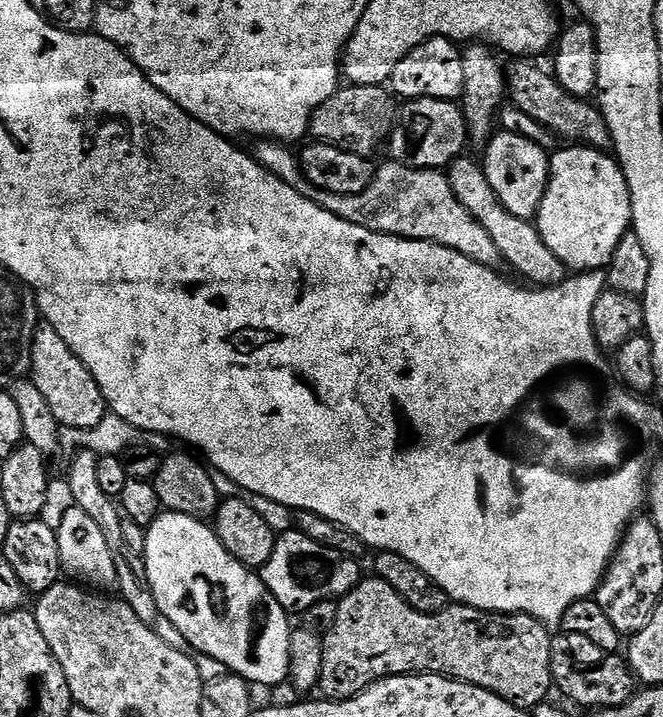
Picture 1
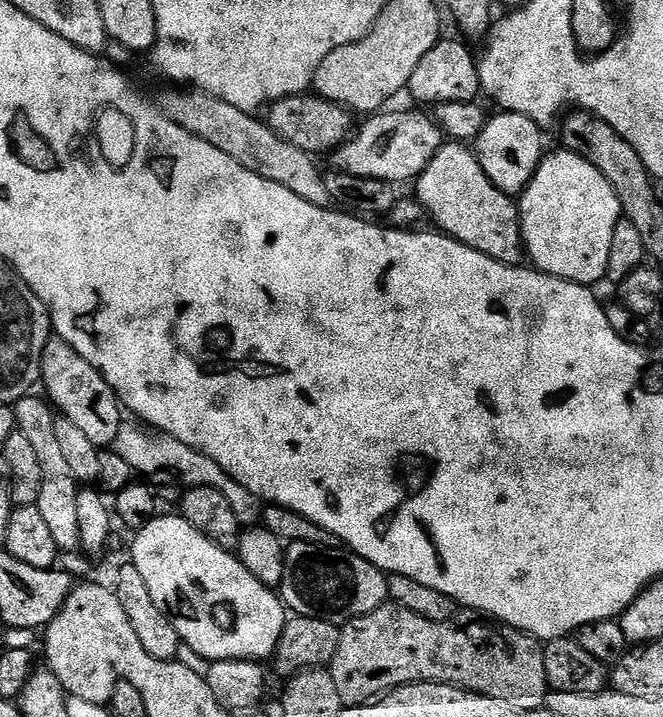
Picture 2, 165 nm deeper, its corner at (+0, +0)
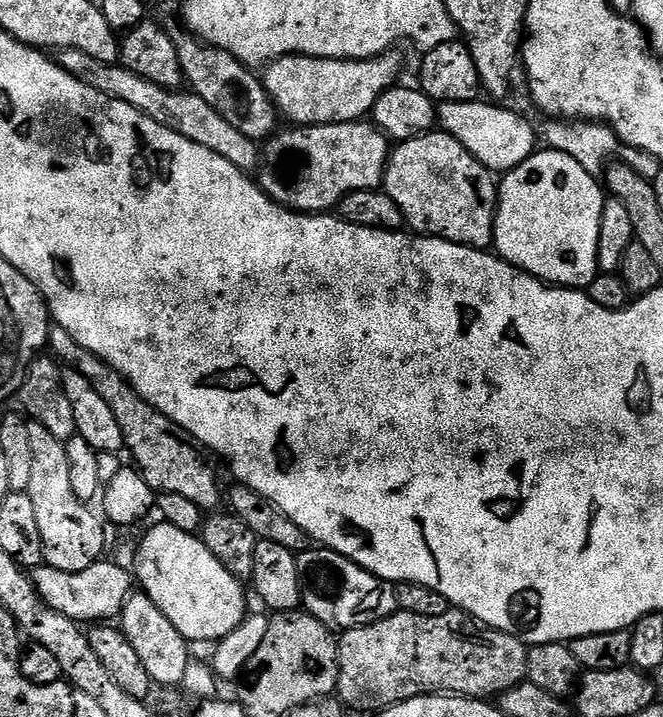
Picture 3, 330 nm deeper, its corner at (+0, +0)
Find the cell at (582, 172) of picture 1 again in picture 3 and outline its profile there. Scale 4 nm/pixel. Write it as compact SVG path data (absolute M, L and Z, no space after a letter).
M551 150L533 152L526 162L503 173L499 181L496 225L492 235L495 255L546 284L587 290L598 275L598 226L602 222L605 199L606 192L601 181L582 170L582 166L578 166L570 154Z

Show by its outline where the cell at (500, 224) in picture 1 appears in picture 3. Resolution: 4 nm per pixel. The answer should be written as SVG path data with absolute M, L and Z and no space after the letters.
M433 130L413 140L397 143L391 149L388 166L384 169L383 191L398 202L404 223L413 233L421 236L436 236L439 240L461 244L467 248L488 250L493 247L494 226L496 225L496 202L498 184L493 173L483 168L472 157L470 150L443 130Z

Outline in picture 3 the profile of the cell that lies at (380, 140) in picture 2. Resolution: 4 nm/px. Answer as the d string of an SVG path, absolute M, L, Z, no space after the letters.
M353 122L350 124L314 124L292 126L289 132L277 131L262 148L262 163L258 169L260 189L283 208L305 214L328 214L339 205L346 194L358 190L380 188L384 183L384 169L388 166L390 141L375 124Z

